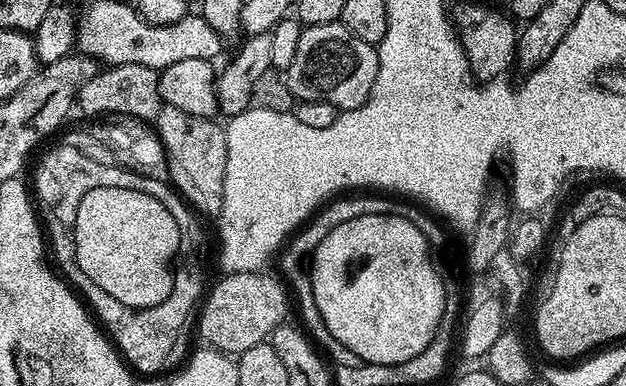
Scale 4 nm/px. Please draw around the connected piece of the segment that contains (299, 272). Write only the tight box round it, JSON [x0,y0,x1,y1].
[282,195,360,358]

